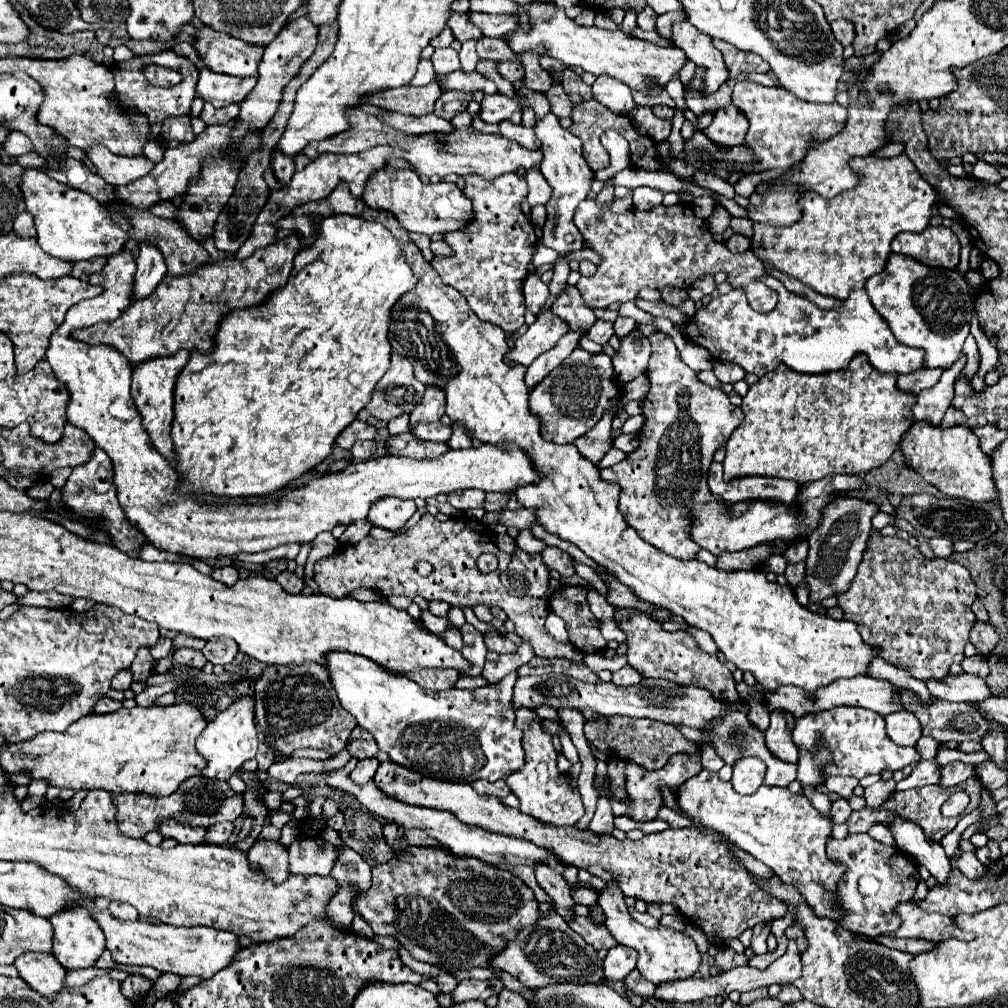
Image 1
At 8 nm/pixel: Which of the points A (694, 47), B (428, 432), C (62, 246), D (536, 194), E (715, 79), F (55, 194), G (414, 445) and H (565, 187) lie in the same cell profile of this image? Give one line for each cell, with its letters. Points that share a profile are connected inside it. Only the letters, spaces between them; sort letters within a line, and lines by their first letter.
A E
B
C F
D
G
H

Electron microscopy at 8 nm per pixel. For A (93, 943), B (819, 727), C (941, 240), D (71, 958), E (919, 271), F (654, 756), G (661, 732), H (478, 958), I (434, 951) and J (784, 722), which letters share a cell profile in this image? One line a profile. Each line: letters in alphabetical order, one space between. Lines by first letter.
A D
B
C
E
F G
H I
J

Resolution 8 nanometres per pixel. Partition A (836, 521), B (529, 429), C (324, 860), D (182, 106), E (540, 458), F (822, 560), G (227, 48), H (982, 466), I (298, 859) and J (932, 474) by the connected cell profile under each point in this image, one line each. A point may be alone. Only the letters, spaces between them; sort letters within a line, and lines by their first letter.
A F
B E
C I
D
G
H J

